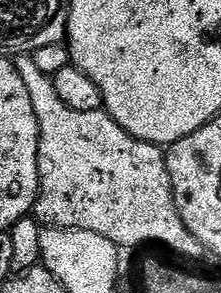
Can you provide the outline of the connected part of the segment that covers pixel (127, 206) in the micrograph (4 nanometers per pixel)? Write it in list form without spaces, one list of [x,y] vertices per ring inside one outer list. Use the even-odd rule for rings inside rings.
[[[19,56],[16,64],[24,87],[28,87],[38,124],[40,187],[33,211],[38,224],[47,229],[92,231],[104,235],[104,239],[112,239],[112,243],[123,250],[137,245],[163,245],[182,257],[203,256],[201,243],[184,227],[176,211],[163,146],[128,135],[124,127],[104,111],[72,111],[72,107],[67,107],[60,95],[56,95],[54,78],[44,75],[44,71],[36,71],[33,56]]]

